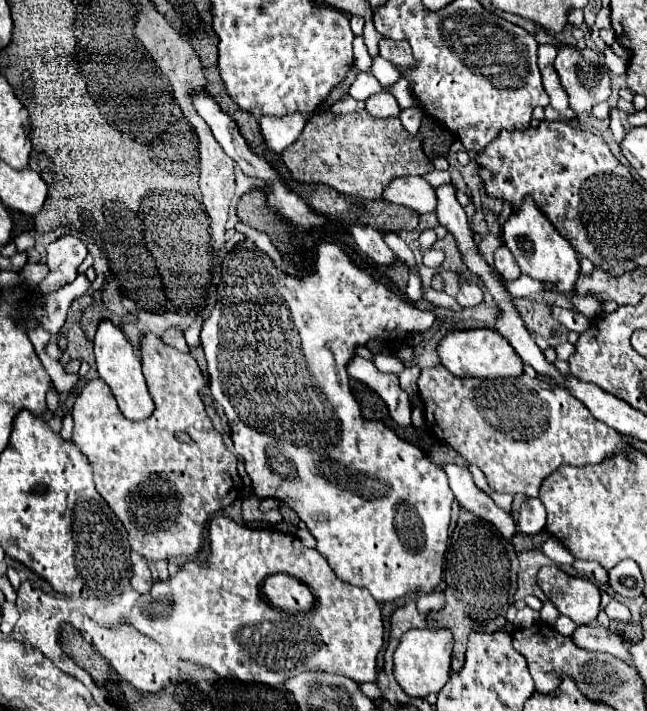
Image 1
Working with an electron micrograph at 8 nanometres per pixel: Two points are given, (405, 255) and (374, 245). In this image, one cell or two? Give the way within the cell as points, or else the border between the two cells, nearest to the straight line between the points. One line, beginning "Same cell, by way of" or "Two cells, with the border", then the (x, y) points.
Two cells, with the border (383, 234), (383, 240), (386, 242), (389, 248), (391, 248), (391, 250), (395, 252), (397, 260)

